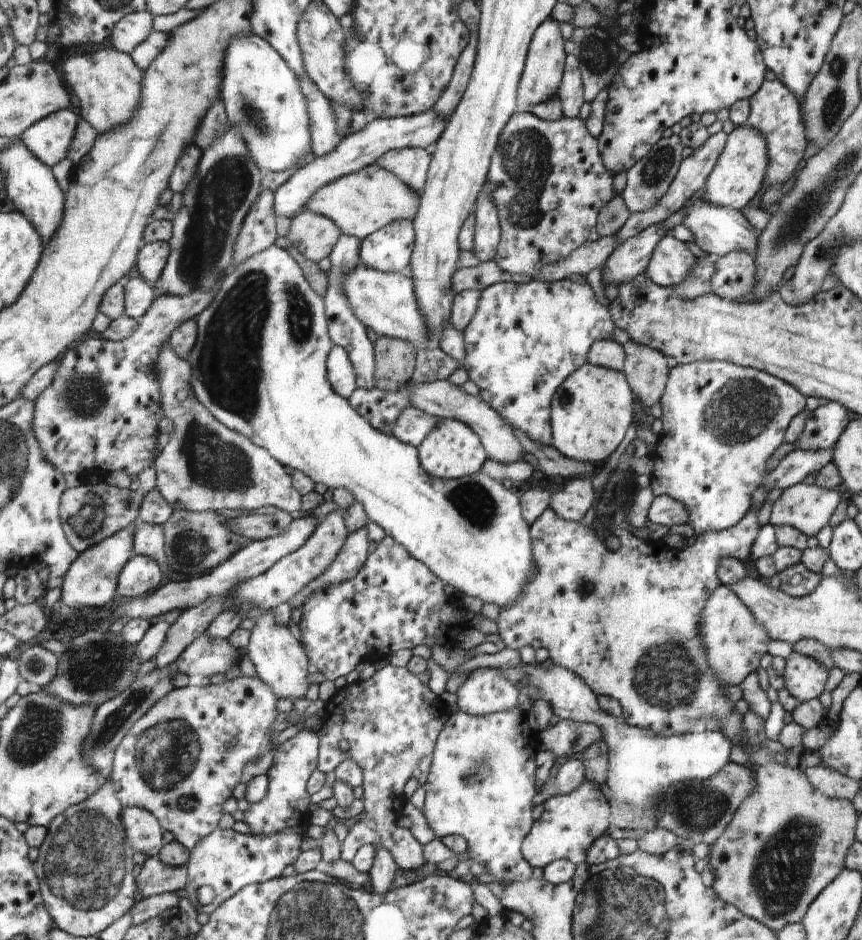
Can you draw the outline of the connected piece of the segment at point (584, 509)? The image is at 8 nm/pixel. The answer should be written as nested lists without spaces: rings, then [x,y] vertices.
[[[574,478],[565,487],[552,492],[549,508],[566,521],[582,521],[582,518],[592,509],[594,488],[591,480]]]

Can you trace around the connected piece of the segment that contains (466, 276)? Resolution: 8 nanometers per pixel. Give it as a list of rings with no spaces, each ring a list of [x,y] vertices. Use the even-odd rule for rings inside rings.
[[[493,261],[478,264],[474,268],[461,268],[452,279],[452,292],[458,295],[464,290],[484,291],[504,280],[504,271]]]

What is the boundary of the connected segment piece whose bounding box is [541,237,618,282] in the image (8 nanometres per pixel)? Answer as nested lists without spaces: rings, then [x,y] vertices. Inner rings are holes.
[[[600,237],[596,242],[586,242],[570,257],[542,269],[542,278],[553,282],[569,279],[572,274],[586,277],[592,270],[602,269],[617,246],[617,240],[614,237]]]

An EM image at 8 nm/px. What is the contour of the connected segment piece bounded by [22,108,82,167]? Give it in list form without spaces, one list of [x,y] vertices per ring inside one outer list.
[[[63,109],[31,127],[22,139],[44,163],[54,167],[69,158],[81,120],[79,111]]]

